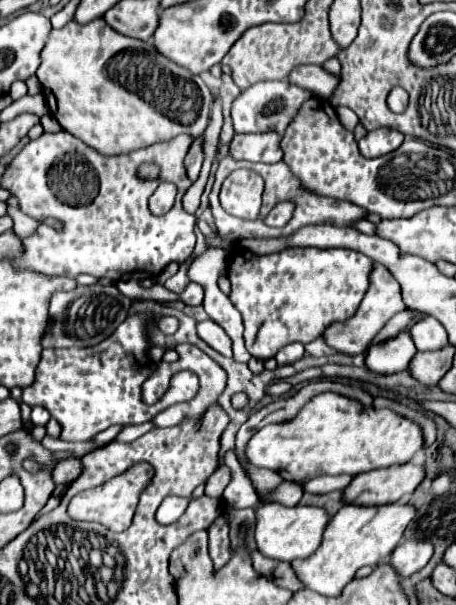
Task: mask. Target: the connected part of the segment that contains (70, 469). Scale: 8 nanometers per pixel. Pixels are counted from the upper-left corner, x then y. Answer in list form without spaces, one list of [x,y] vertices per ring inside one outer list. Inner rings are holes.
[[[68,458],[58,462],[52,472],[52,479],[55,484],[69,485],[78,477],[83,470],[80,459]]]

